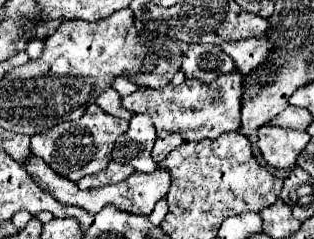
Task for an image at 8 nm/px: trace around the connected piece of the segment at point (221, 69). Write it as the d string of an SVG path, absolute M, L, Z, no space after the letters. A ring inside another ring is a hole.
M189 45L189 49L183 53L181 71L187 75L187 79L211 83L233 69L233 59L225 55L217 45Z

